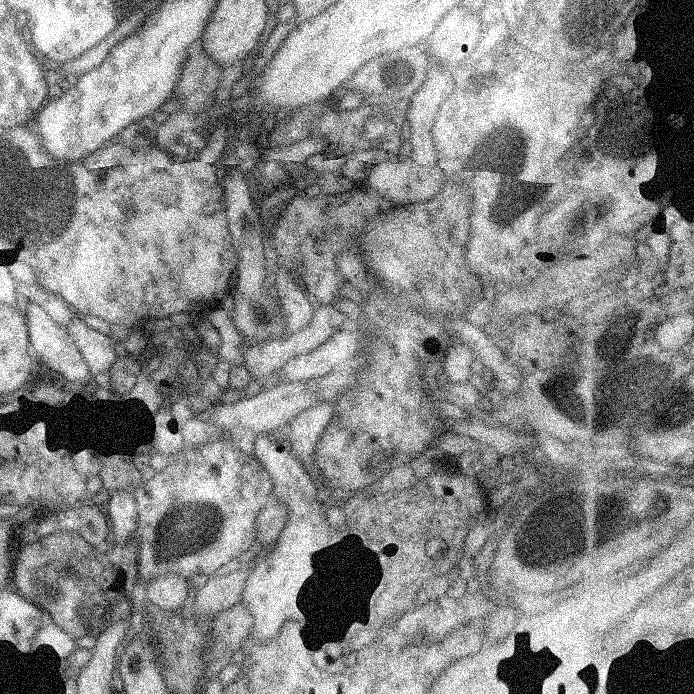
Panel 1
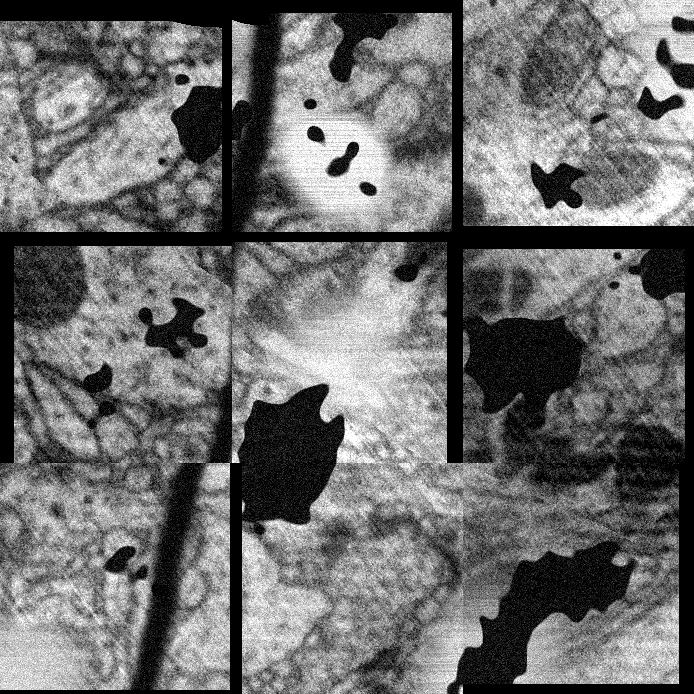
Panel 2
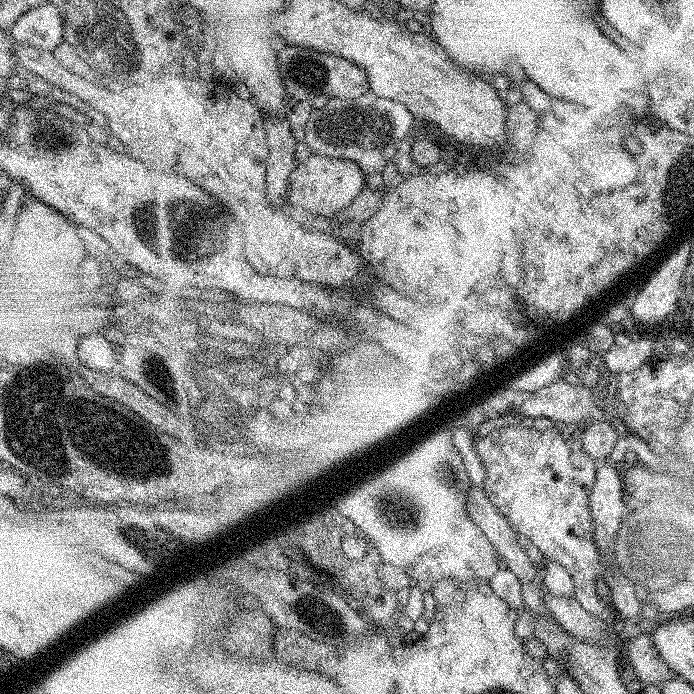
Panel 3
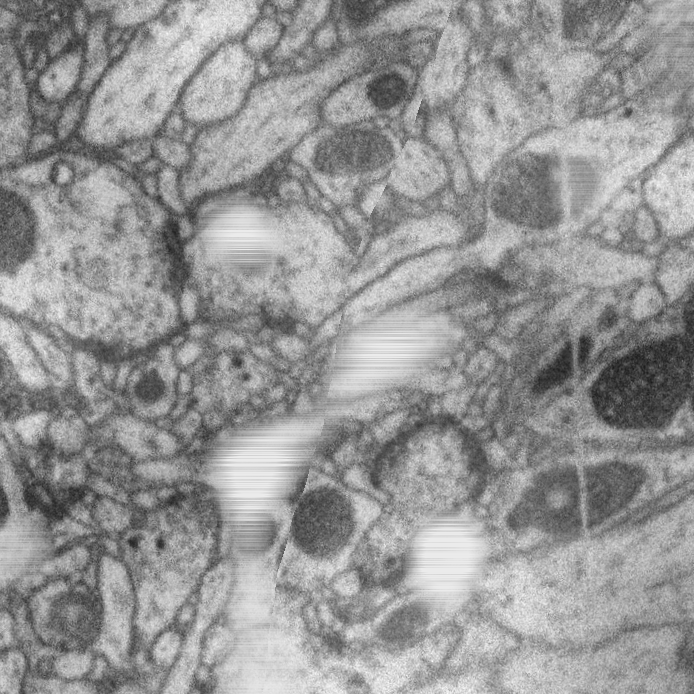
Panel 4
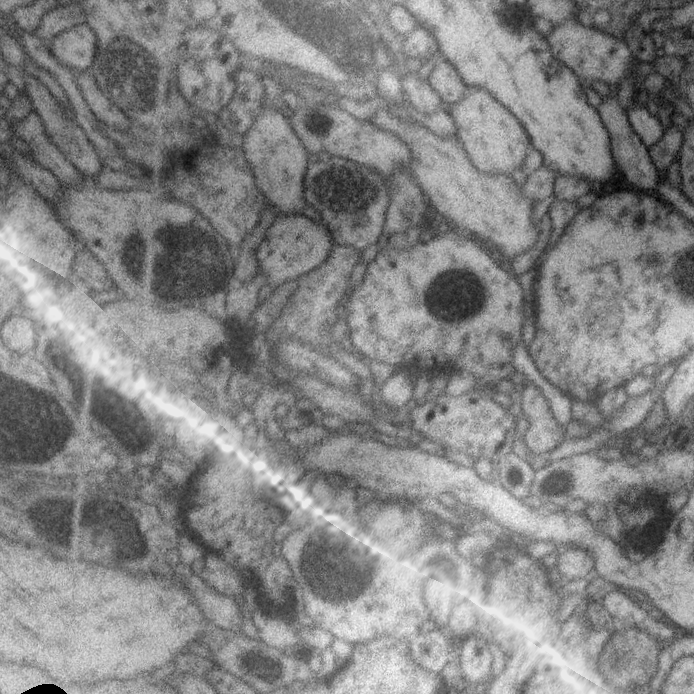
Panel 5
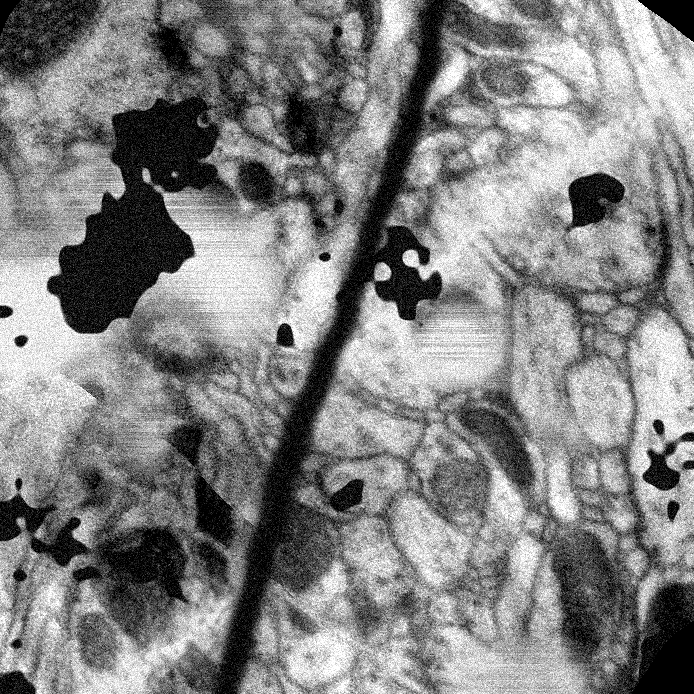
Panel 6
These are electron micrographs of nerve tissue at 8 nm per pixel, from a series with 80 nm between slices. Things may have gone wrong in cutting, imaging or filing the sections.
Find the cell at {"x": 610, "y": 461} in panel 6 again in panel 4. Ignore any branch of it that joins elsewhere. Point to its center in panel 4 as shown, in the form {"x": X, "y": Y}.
{"x": 265, "y": 33}

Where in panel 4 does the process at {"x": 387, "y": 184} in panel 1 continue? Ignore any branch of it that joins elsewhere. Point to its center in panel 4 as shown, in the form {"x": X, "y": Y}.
{"x": 411, "y": 167}

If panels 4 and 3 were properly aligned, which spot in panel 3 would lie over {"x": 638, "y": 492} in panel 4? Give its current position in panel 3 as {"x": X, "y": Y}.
{"x": 144, "y": 560}

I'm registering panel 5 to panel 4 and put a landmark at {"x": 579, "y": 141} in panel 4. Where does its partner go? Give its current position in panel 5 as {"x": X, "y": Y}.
{"x": 136, "y": 211}

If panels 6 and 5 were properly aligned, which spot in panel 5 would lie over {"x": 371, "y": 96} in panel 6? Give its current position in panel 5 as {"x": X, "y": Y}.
{"x": 582, "y": 556}

